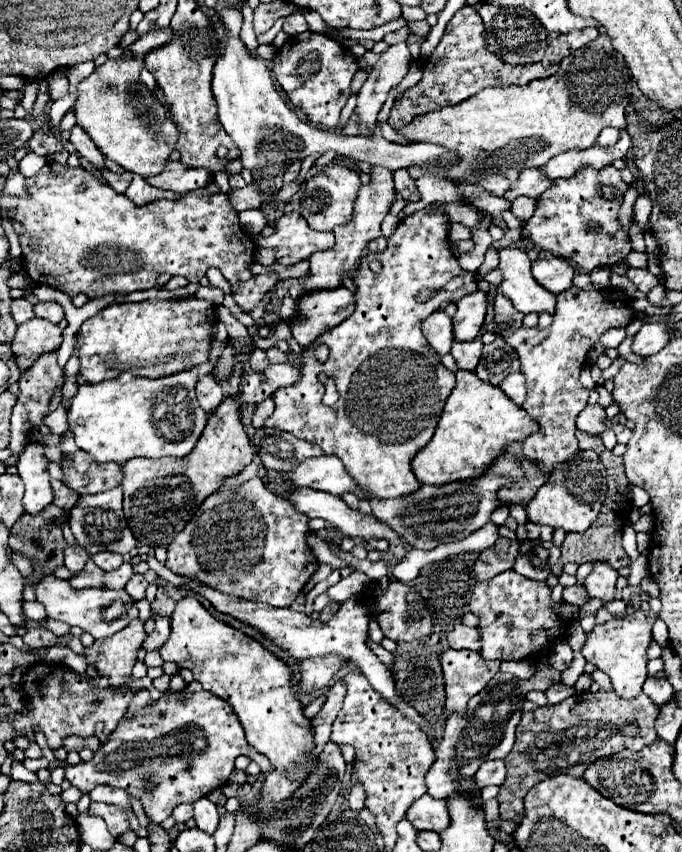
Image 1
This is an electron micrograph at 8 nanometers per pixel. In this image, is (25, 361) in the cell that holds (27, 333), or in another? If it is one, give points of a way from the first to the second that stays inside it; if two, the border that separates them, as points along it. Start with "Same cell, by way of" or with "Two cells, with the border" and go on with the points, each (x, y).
Same cell, by way of (26, 348)

